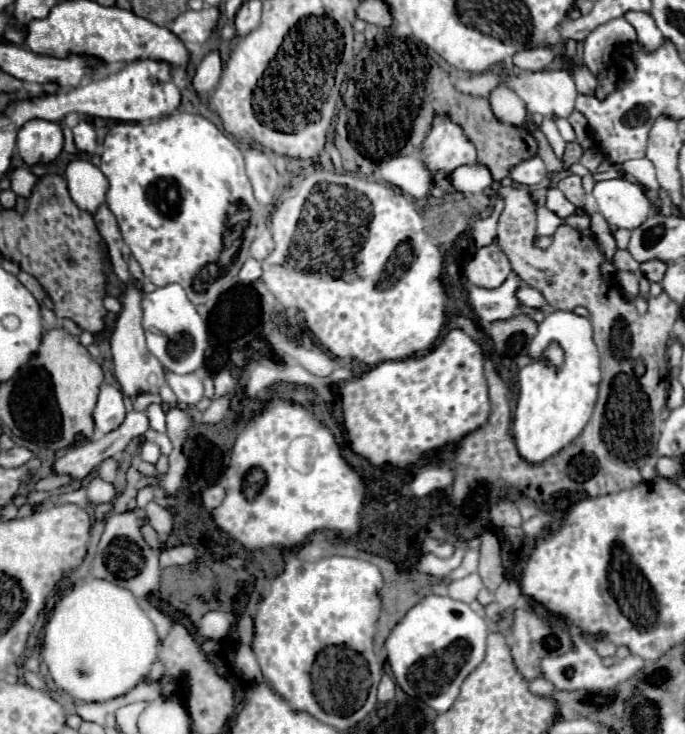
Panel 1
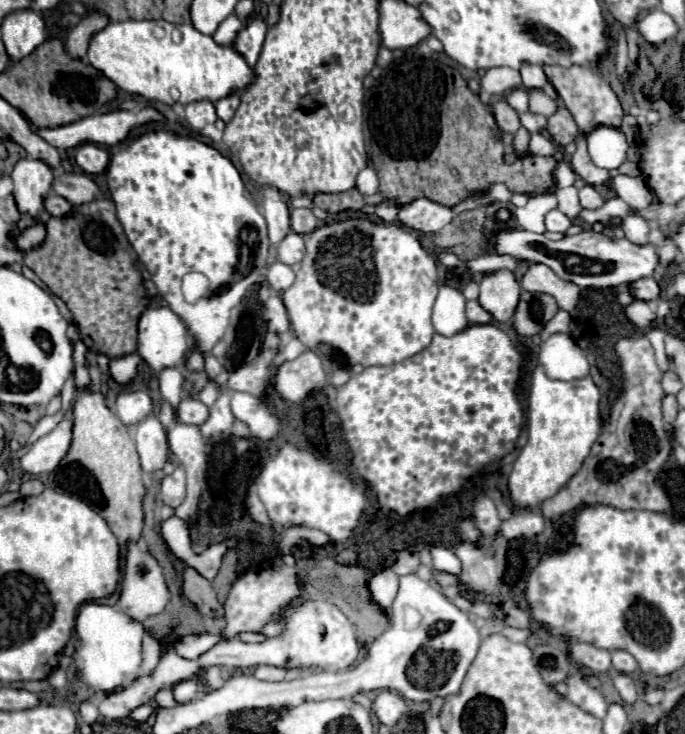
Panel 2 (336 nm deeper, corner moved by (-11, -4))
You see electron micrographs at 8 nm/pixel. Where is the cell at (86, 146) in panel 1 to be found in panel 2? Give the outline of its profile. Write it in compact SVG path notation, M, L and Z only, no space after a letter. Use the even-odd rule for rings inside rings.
M84 143L76 149L76 163L88 175L102 173L108 167L108 161L110 161L108 151L94 143Z

